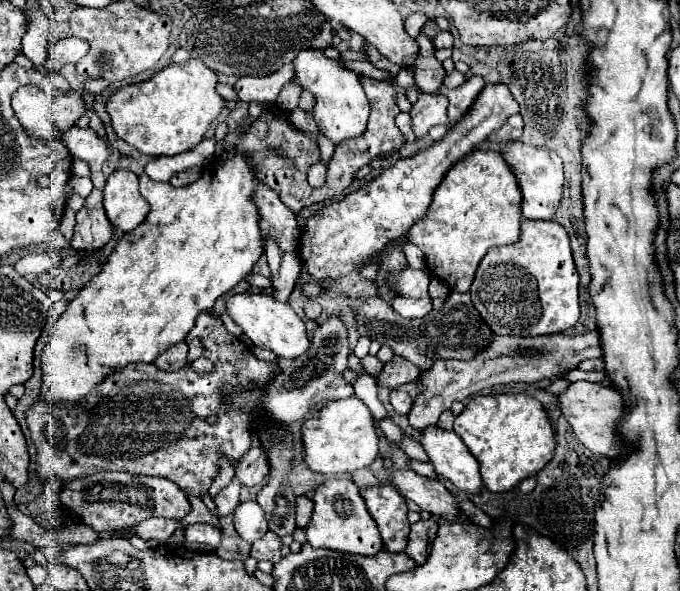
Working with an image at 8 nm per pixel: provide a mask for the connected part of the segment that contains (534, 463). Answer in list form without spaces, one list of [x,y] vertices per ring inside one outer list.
[[[528,394],[474,396],[454,420],[454,432],[480,464],[482,482],[490,492],[506,492],[520,480],[540,472],[554,456],[554,432],[542,404]]]

